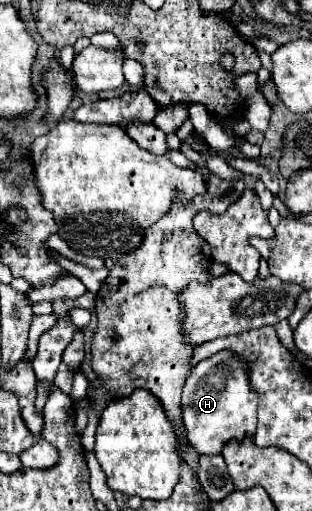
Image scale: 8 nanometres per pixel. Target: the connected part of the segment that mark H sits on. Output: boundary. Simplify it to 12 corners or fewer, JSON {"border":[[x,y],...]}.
{"border":[[224,349],[200,361],[182,395],[200,455],[254,435],[250,367]]}

